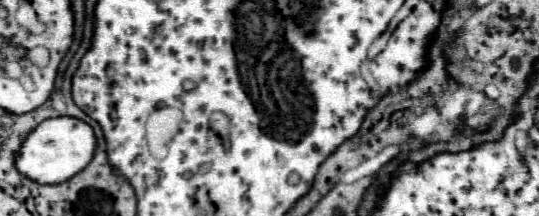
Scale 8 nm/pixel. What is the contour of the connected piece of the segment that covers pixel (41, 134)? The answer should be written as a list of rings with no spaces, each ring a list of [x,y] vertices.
[[[60,116],[38,124],[22,142],[22,154],[18,156],[18,170],[28,178],[42,184],[60,184],[82,172],[96,152],[96,136],[90,124],[78,118]]]

